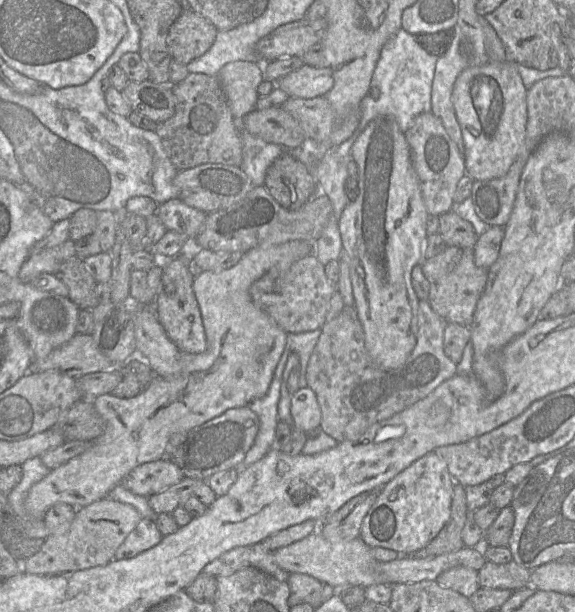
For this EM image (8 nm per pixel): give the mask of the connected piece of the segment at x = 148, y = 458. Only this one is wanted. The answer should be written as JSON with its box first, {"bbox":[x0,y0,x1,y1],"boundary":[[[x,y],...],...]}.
{"bbox":[25,241,314,519],"boundary":[[[290,241],[269,247],[253,248],[244,252],[237,264],[228,269],[198,273],[193,280],[193,292],[206,334],[206,350],[198,354],[180,352],[179,374],[170,378],[155,376],[148,387],[133,398],[119,398],[112,393],[93,398],[91,402],[105,423],[104,432],[92,441],[87,450],[50,470],[47,476],[31,487],[25,500],[27,514],[34,519],[44,519],[46,511],[56,503],[66,503],[79,509],[106,498],[135,467],[163,459],[173,434],[187,433],[228,409],[247,406],[265,396],[275,368],[286,348],[288,333],[253,302],[250,287],[267,272],[287,271],[295,261],[312,252],[312,243],[314,241]]]}

